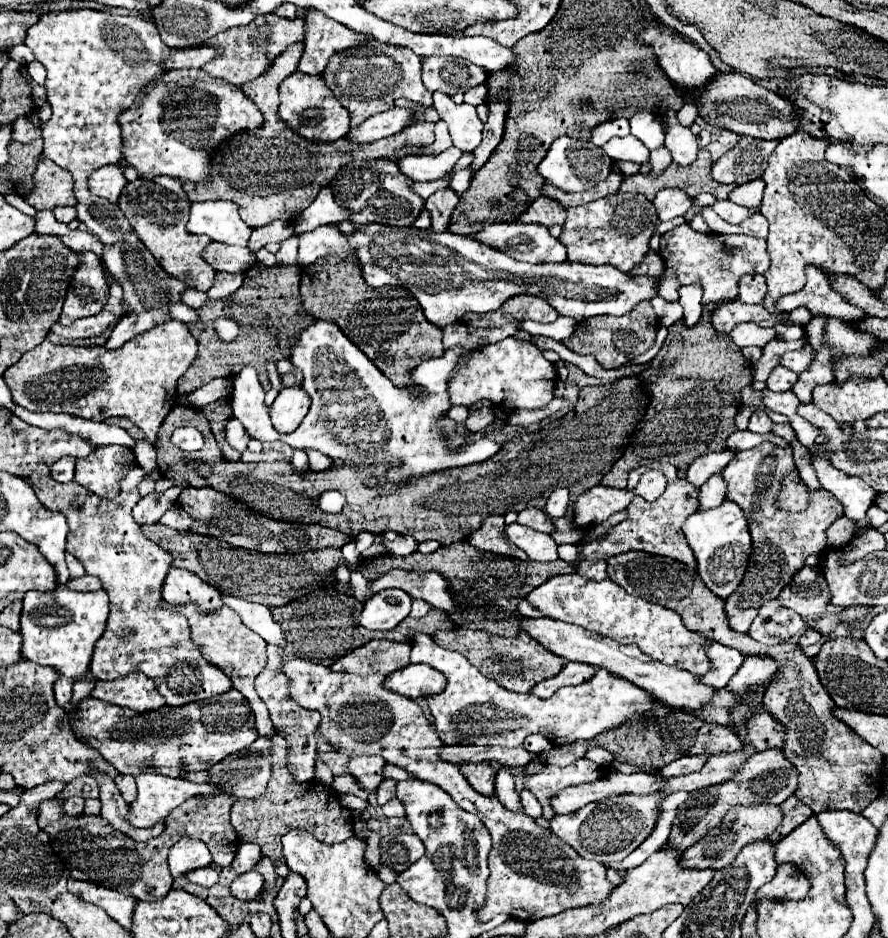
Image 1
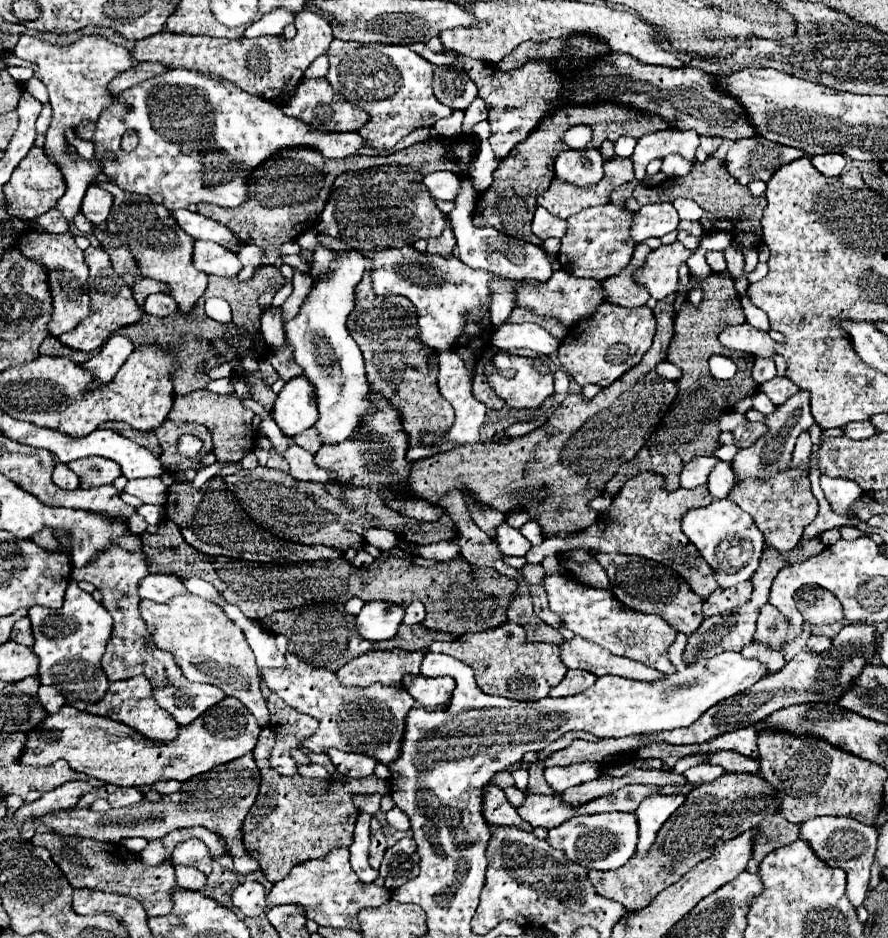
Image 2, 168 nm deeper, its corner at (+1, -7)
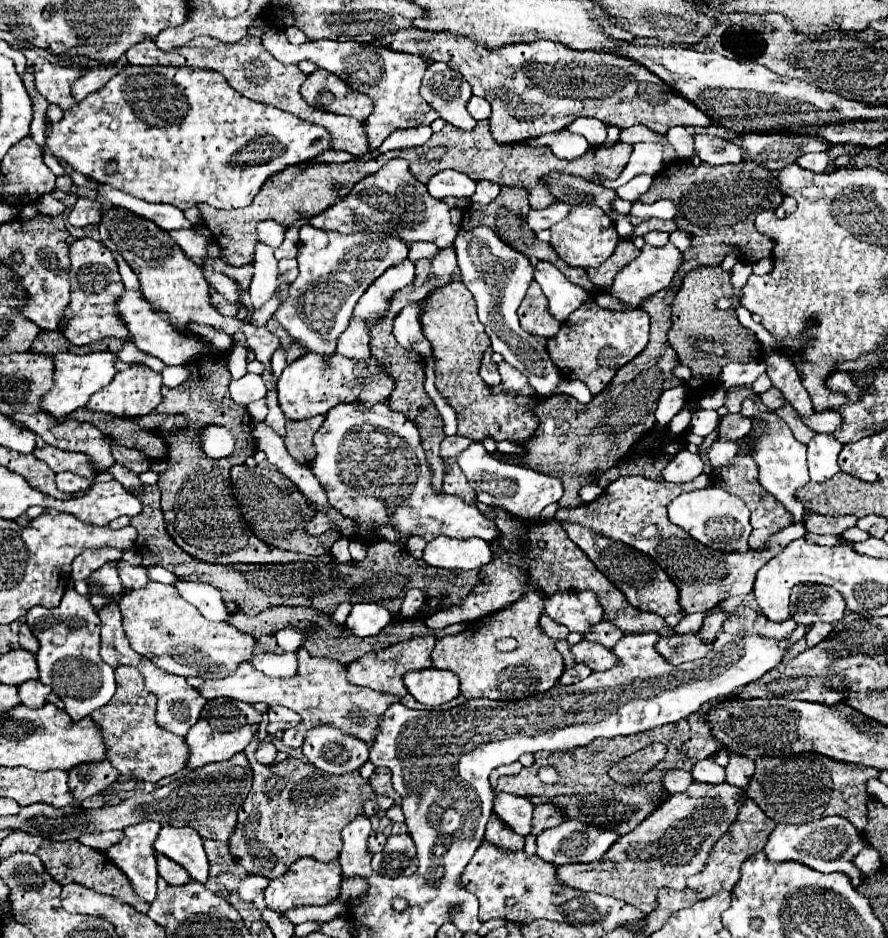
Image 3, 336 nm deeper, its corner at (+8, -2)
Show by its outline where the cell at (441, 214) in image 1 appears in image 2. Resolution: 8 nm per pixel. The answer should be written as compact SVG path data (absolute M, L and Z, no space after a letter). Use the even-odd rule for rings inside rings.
M446 226L446 230L442 232L442 236L438 238L430 238L428 240L428 254L442 254L442 256L450 256L454 252L454 232L452 226Z

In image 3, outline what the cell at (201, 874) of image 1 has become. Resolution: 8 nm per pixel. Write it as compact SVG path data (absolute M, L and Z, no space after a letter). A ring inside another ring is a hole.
M157 853L157 871L171 885L183 885L183 883L191 881L189 873L181 865L177 865L175 861L171 861L169 857L163 857L159 853Z

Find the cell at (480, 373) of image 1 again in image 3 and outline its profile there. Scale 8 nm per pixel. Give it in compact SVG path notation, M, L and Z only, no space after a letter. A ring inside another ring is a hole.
M505 361L499 363L499 373L501 373L501 385L509 393L517 393L519 389L523 389L527 385L527 377Z

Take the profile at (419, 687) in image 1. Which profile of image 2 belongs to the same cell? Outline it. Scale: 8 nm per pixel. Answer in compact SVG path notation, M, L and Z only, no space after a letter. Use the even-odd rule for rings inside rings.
M406 674L406 678L402 680L402 686L424 708L436 708L436 706L444 706L450 700L456 684L450 676L426 678L426 676Z

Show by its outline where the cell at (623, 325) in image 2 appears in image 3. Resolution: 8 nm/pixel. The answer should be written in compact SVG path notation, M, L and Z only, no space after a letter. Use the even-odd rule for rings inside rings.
M587 299L577 311L573 311L555 337L547 339L547 351L565 379L579 379L589 387L593 395L601 393L615 373L639 355L649 343L649 315L643 309L633 311L609 311Z

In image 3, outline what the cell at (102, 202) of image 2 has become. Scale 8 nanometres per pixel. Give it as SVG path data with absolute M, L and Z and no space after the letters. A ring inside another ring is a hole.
M79 197L79 201L75 203L75 207L69 213L69 223L73 227L87 227L87 225L95 225L101 219L101 207L99 201L95 199L87 199L87 197Z

